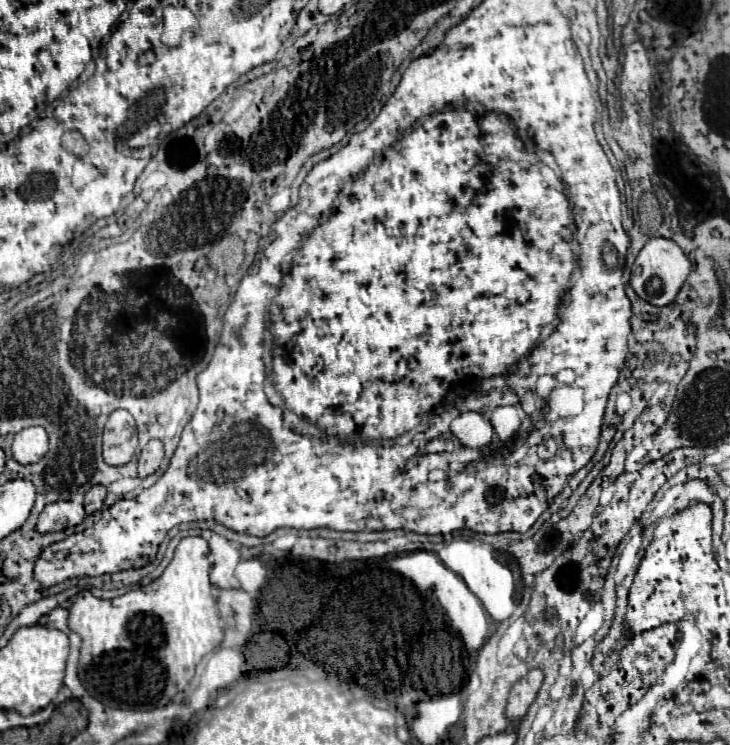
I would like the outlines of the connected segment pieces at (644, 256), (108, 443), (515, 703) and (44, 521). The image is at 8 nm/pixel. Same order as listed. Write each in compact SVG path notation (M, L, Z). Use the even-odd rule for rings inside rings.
M653 237L645 243L645 247L639 251L635 265L633 265L633 275L631 275L631 287L635 289L635 293L649 301L651 305L663 307L669 305L679 289L683 287L683 283L687 281L687 275L691 273L691 261L689 257L683 253L683 249L665 237Z
M117 409L103 429L103 459L107 465L125 465L135 455L137 427L131 413Z
M531 669L523 679L519 679L507 699L507 719L511 721L511 729L517 729L523 717L527 715L531 703L537 697L537 691L543 683L543 671L541 669Z
M57 501L49 503L43 513L39 515L39 521L35 529L39 533L51 533L51 531L63 531L69 527L79 525L85 519L83 505L77 505L73 501Z

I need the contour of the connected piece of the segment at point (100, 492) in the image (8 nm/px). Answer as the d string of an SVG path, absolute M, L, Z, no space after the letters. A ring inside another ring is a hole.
M95 485L87 491L85 495L85 511L87 515L99 511L103 507L103 501L105 501L105 495L107 495L107 489L103 485Z

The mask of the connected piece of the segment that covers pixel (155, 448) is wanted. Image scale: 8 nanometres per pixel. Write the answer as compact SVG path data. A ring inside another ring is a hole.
M153 439L153 441L149 441L145 445L145 449L139 455L139 467L137 467L139 477L151 475L159 467L161 461L163 461L163 443L157 441L157 439Z

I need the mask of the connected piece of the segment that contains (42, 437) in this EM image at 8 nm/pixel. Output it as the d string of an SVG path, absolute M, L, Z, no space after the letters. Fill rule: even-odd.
M29 427L13 439L13 459L21 465L37 463L49 449L49 437L43 427Z

